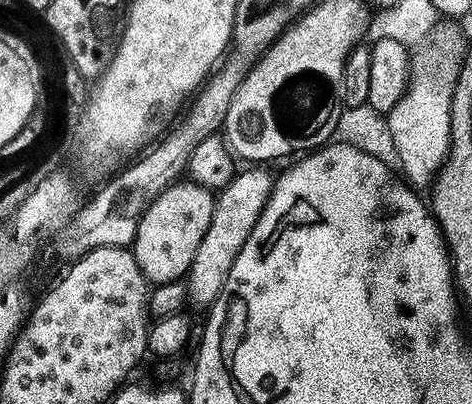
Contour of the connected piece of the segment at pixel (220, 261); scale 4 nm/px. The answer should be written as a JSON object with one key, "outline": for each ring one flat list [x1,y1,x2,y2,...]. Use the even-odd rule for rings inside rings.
{"outline":[[245,168,242,172,234,173,233,179,219,191,215,198,213,215,211,216,211,224,207,228,207,236,203,236,203,240,199,244,199,252,195,252,195,260,191,264,187,275,187,298,190,303,194,302,197,306,208,308,212,306,213,301,223,292,223,284,227,284,227,276,231,272,231,264,235,264,235,256,239,256,239,252,243,248,243,244,247,240,247,236,251,236,251,232,255,228,255,224,261,215,261,209,265,207,265,202,269,198,269,194,273,190,275,181,274,175,268,174,265,168]]}

